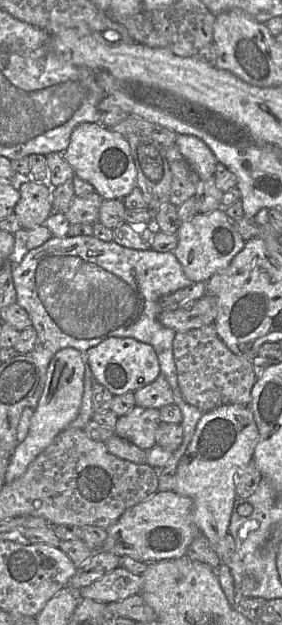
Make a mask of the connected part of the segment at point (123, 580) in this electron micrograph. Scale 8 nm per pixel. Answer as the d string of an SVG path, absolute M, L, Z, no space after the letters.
M119 566L89 586L80 589L80 595L82 599L108 604L140 594L141 589L142 575L135 575Z

